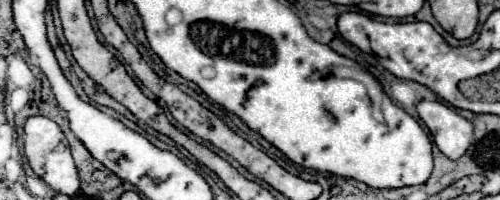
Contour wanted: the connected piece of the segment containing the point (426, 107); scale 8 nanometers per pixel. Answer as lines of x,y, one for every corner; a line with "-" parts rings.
420,101
418,115
430,129
436,147
448,159
460,159
472,143
472,123
440,101

